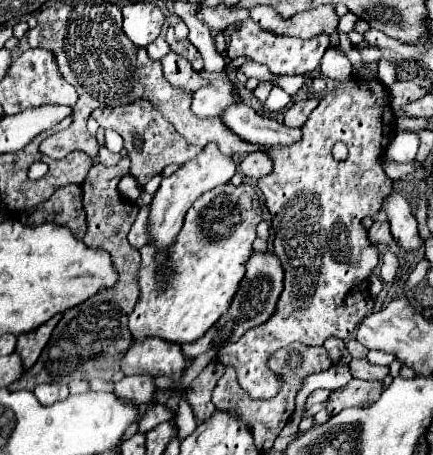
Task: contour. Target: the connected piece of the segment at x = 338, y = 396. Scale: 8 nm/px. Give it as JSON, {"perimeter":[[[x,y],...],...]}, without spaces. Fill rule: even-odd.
{"perimeter":[[[353,378],[349,384],[329,394],[327,412],[335,416],[343,408],[359,406],[363,402],[375,402],[379,400],[379,396],[381,396],[381,382],[365,382],[365,380]]]}

